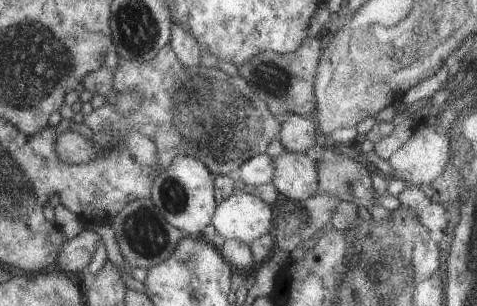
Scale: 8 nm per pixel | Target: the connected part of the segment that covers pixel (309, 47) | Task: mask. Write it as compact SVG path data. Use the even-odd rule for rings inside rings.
M307 37L303 43L287 55L263 51L239 65L239 77L245 79L245 83L253 89L253 93L265 101L267 109L281 119L285 113L295 113L299 117L309 117L315 111L315 75L317 65L323 51L323 39L321 37Z

